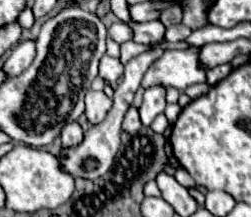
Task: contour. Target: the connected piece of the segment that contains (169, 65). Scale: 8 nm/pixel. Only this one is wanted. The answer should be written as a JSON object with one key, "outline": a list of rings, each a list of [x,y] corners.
{"outline":[[[187,47],[187,49],[167,49],[159,61],[155,61],[149,71],[145,73],[141,87],[175,87],[185,91],[189,85],[205,83],[205,67],[199,59],[201,47]]]}

